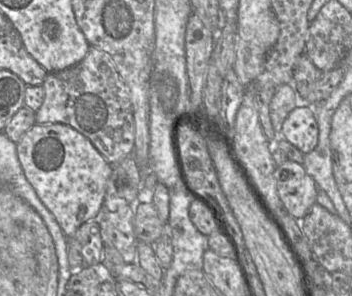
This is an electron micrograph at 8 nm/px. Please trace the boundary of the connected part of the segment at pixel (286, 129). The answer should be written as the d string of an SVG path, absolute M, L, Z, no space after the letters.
M296 106L283 122L281 136L300 152L311 152L318 142L317 118L312 106Z

